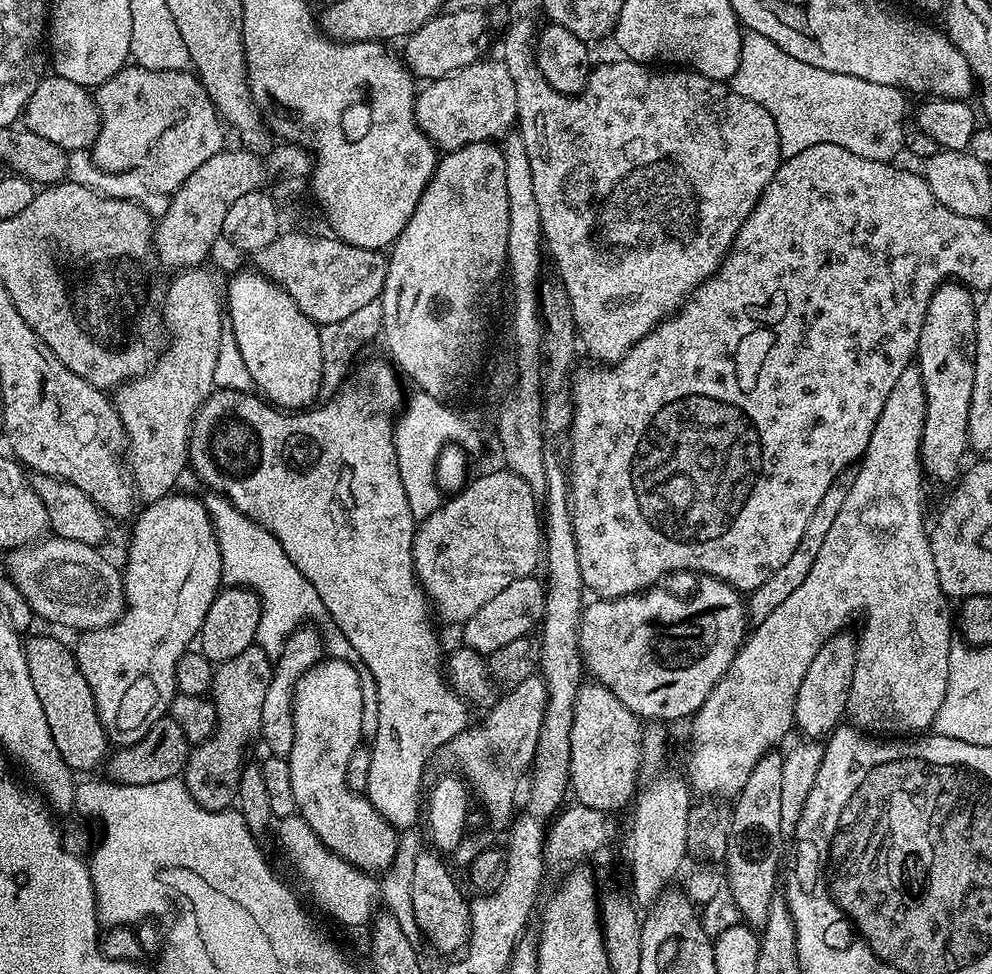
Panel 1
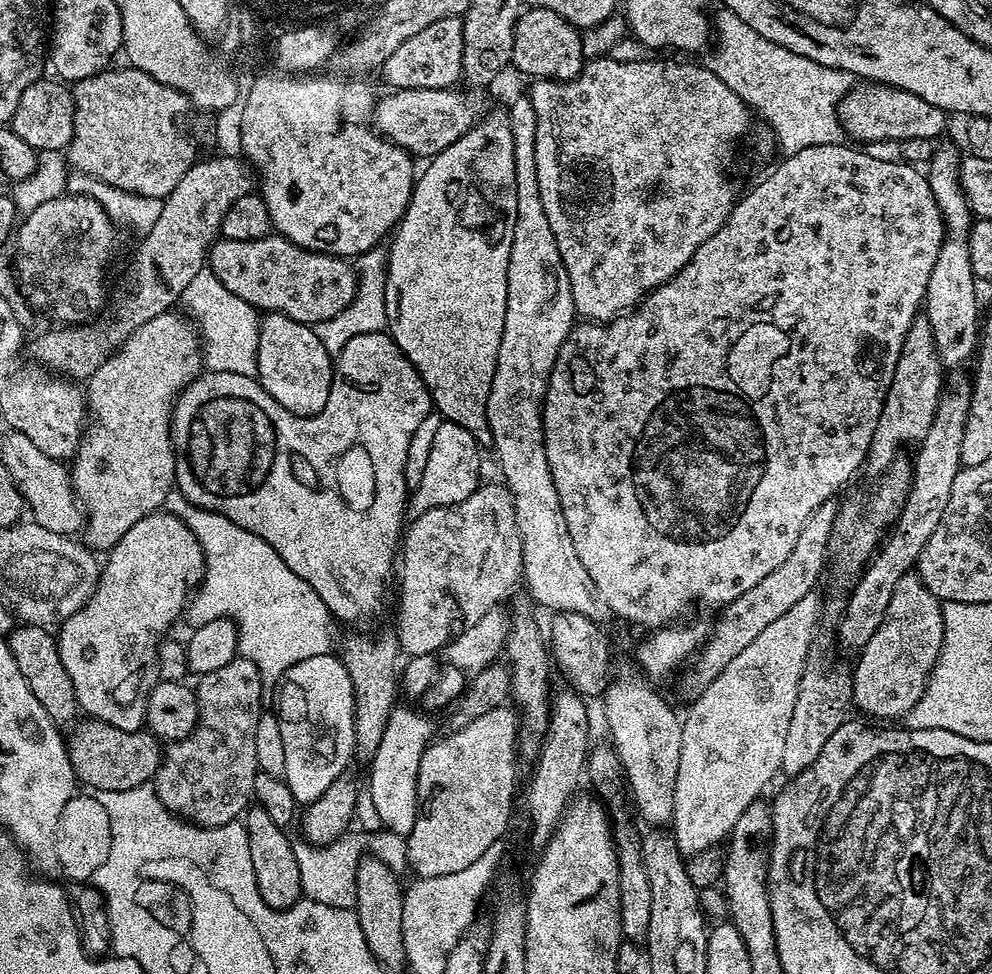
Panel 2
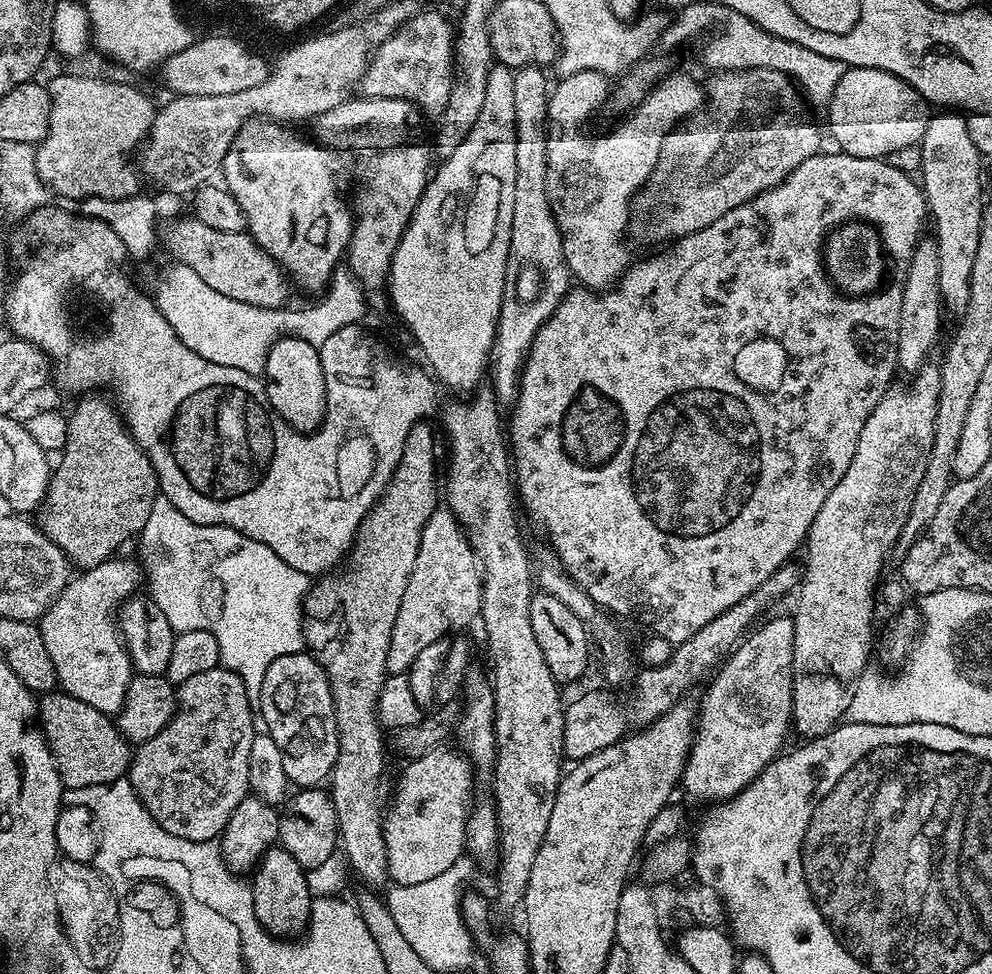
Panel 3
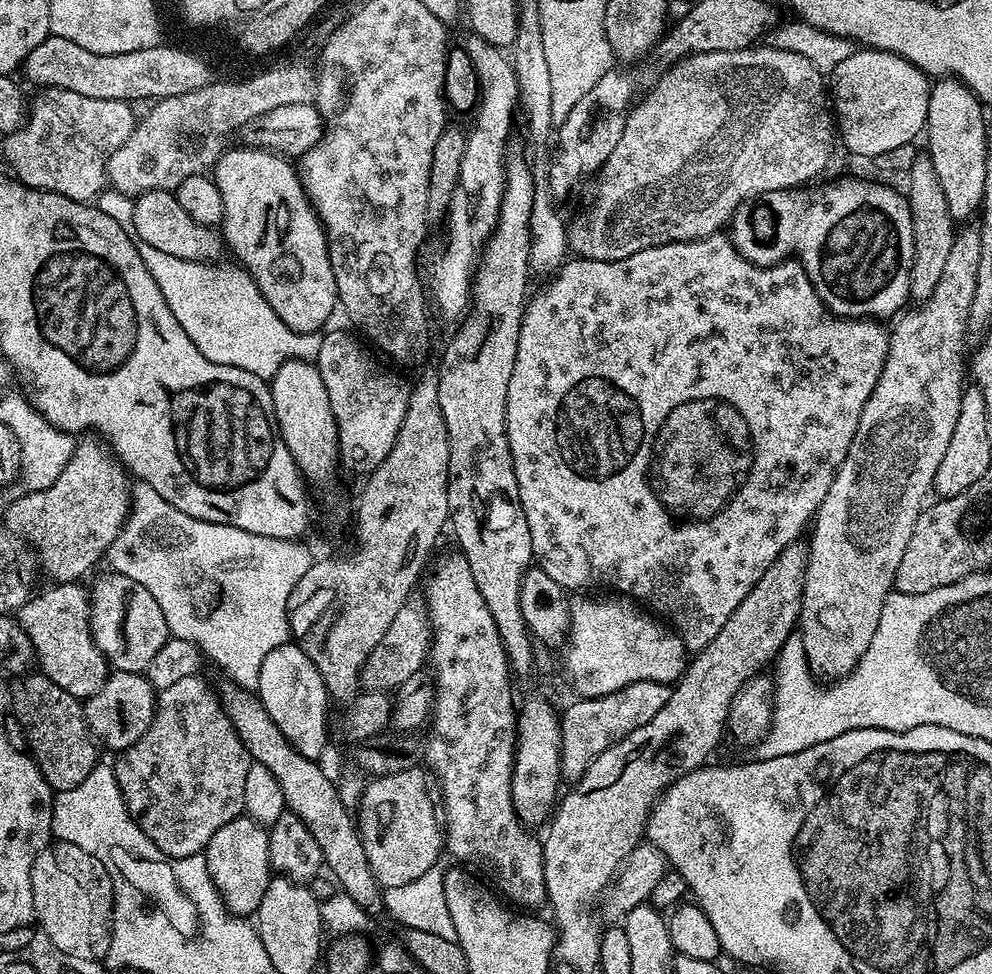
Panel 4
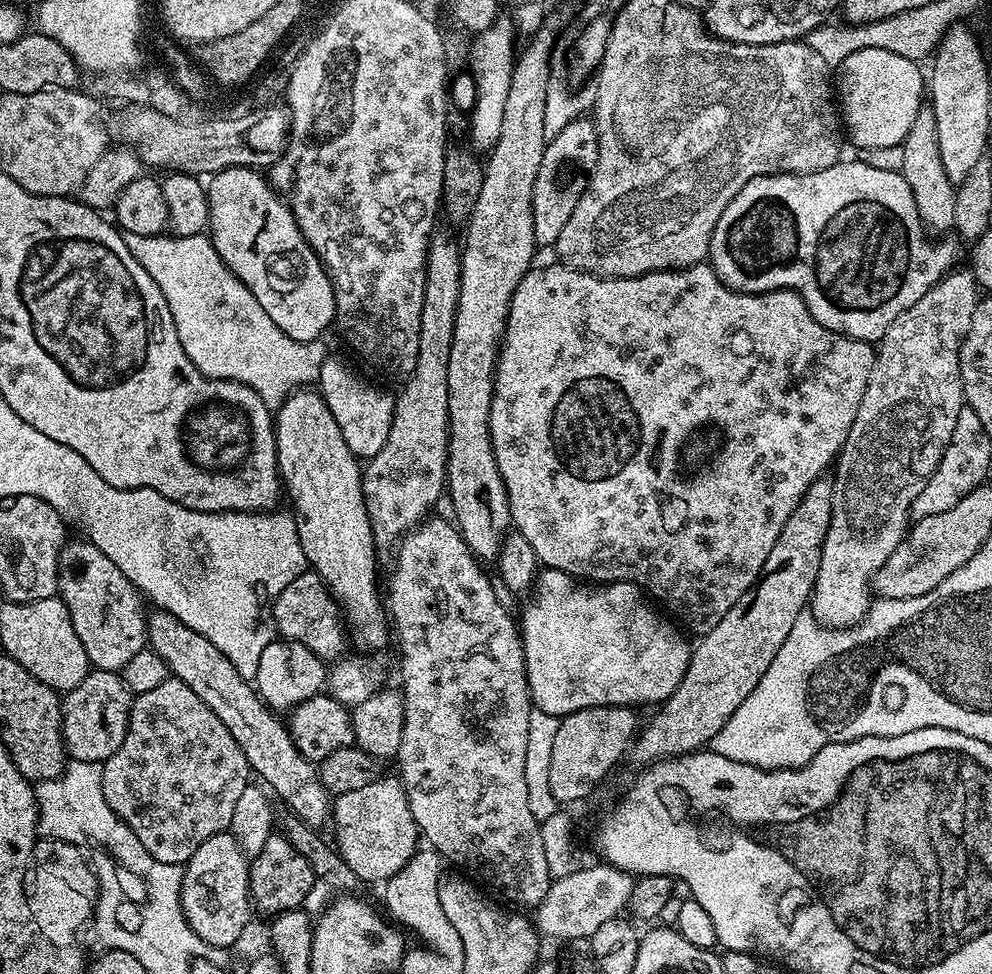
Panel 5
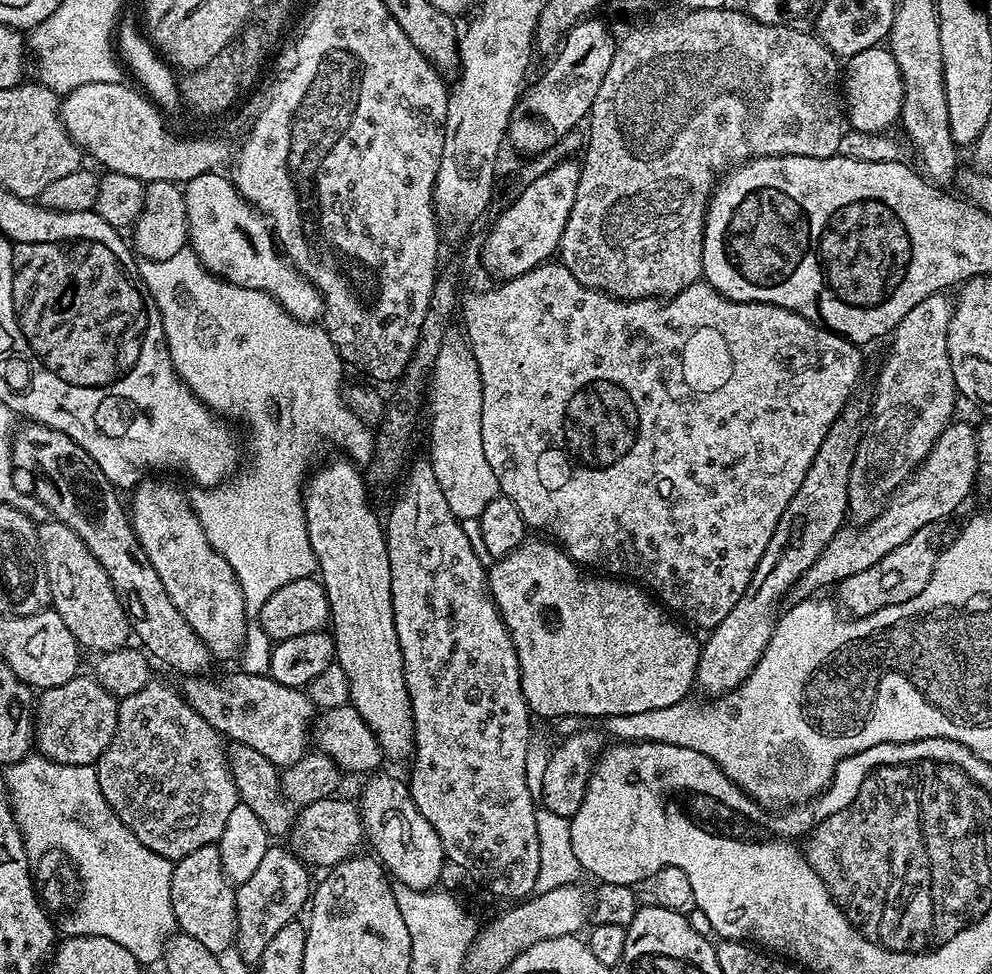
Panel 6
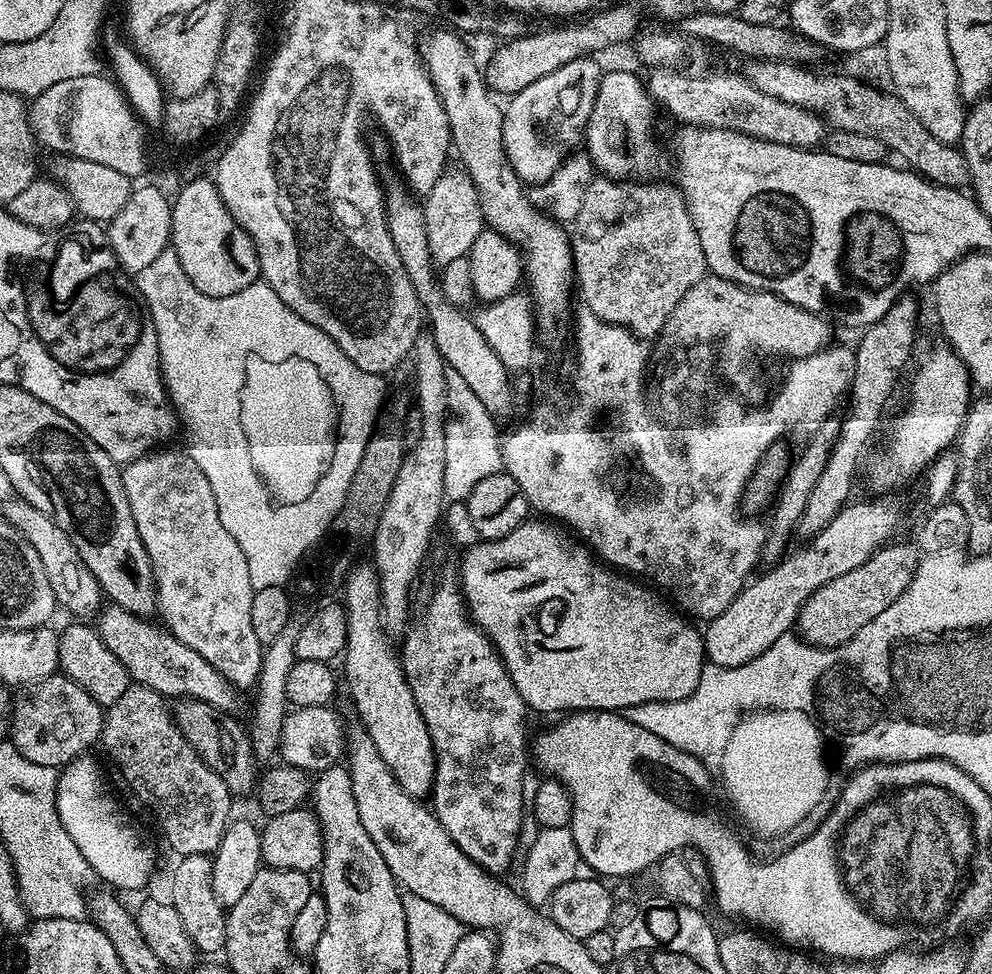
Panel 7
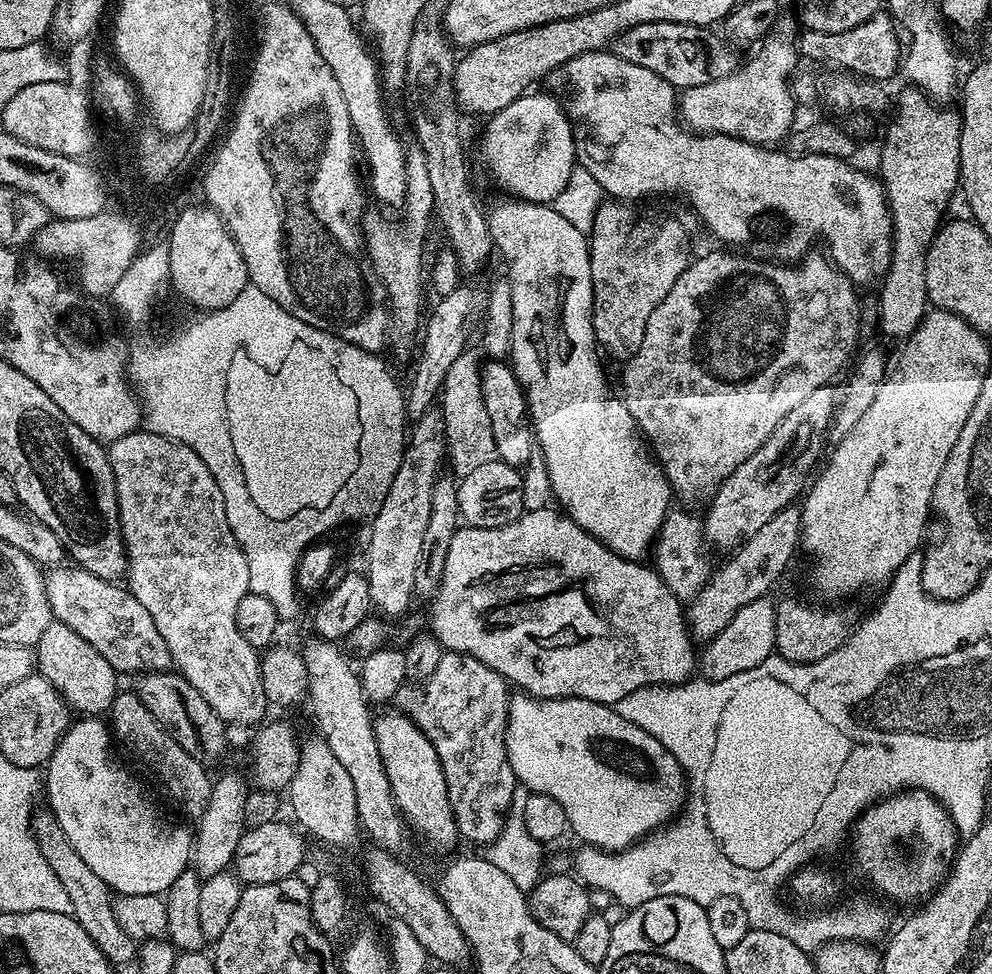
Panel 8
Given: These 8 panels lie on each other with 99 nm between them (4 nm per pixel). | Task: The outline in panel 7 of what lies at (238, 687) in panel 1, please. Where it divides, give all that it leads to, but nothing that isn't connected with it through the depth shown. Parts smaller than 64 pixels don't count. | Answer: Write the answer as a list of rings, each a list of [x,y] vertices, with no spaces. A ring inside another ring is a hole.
[[[132,682],[129,683],[128,689],[126,690],[126,694],[122,694],[122,698],[118,698],[118,702],[114,702],[113,704],[107,705],[106,711],[104,713],[104,729],[102,730],[102,734],[100,735],[99,743],[104,744],[104,752],[106,755],[112,759],[112,764],[114,767],[120,771],[120,776],[124,779],[124,784],[129,788],[130,791],[136,795],[136,800],[141,804],[142,807],[145,808],[146,811],[149,812],[150,815],[156,819],[156,824],[160,827],[160,832],[164,835],[164,840],[169,844],[170,847],[176,851],[175,855],[177,857],[181,856],[189,856],[190,854],[202,854],[203,856],[212,856],[218,850],[218,846],[222,842],[222,838],[224,837],[224,831],[228,829],[228,825],[230,823],[230,817],[233,815],[232,812],[232,801],[234,801],[234,796],[229,792],[227,788],[227,784],[225,784],[199,757],[198,753],[193,750],[190,742],[183,736],[182,730],[176,724],[176,717],[174,715],[173,709],[169,706],[169,701],[165,699],[165,697],[160,696],[154,690],[150,690],[146,686],[142,686],[141,684]]]

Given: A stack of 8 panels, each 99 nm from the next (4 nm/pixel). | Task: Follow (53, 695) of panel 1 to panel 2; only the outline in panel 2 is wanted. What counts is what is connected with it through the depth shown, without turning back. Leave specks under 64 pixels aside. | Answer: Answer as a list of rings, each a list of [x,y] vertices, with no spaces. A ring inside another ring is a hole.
[[[21,623],[6,639],[14,662],[18,662],[18,670],[22,670],[22,678],[26,678],[34,698],[42,702],[42,710],[50,714],[57,726],[71,725],[78,716],[74,682],[70,682],[70,674],[66,674],[66,666],[62,666],[62,654],[58,654],[55,635],[47,627]]]

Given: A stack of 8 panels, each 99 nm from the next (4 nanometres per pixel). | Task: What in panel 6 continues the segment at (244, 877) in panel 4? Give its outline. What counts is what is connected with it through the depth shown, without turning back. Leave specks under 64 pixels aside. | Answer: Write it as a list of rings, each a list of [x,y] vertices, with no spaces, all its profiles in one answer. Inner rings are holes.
[[[216,844],[202,846],[194,854],[175,861],[170,882],[170,898],[176,919],[176,928],[190,938],[202,942],[206,950],[224,954],[233,947],[236,938],[236,893],[222,866]]]

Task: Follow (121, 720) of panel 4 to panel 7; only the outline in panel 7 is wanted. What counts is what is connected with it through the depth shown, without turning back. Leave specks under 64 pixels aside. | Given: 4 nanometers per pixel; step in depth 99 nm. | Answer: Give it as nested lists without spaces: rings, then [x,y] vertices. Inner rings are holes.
[[[57,674],[27,685],[21,692],[24,693],[12,701],[10,739],[22,758],[60,770],[77,756],[97,747],[104,729],[105,709],[69,676]]]

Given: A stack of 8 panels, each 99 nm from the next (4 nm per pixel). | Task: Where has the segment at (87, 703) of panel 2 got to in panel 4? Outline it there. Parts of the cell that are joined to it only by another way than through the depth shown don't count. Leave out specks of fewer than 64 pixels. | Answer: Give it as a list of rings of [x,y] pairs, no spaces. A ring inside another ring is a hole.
[[[53,583],[48,587],[52,588],[46,589],[45,592],[37,591],[29,596],[25,604],[18,609],[20,626],[30,638],[36,651],[35,663],[42,675],[50,678],[50,682],[54,682],[54,686],[62,686],[62,690],[66,690],[66,694],[74,694],[77,698],[93,696],[108,681],[110,665],[98,650],[92,637],[92,627],[88,624],[89,593],[85,589],[83,592],[79,583]]]

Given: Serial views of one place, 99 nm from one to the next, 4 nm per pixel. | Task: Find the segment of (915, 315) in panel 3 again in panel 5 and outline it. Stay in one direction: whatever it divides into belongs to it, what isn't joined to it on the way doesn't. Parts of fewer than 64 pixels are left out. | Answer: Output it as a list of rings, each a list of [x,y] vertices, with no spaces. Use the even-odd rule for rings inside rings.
[[[922,106],[918,110],[918,118],[914,118],[910,126],[910,134],[906,134],[904,143],[899,147],[902,150],[902,166],[898,170],[906,178],[906,186],[910,186],[910,194],[914,194],[914,206],[918,206],[918,214],[925,229],[929,233],[951,233],[955,222],[957,185],[952,184],[950,178],[946,178],[946,166],[942,166],[942,154],[938,154],[938,122],[934,122],[934,110],[931,106]]]

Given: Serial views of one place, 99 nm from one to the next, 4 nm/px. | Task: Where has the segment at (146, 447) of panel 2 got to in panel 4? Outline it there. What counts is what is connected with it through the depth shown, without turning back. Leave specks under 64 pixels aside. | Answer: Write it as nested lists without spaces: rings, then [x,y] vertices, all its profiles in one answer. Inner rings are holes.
[[[88,434],[77,439],[70,462],[55,482],[46,490],[20,494],[5,510],[2,524],[35,553],[49,581],[74,584],[107,557],[108,548],[128,521],[131,506],[129,473],[109,445]]]

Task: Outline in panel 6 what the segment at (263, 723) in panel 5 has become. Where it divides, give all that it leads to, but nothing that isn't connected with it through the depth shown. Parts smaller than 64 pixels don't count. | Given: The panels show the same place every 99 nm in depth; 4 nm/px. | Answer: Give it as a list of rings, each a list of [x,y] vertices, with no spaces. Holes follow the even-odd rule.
[[[25,423],[25,428],[15,433],[12,441],[12,463],[32,479],[31,491],[37,500],[48,508],[55,519],[61,520],[82,542],[106,570],[118,598],[128,615],[131,631],[141,640],[143,651],[153,661],[161,660],[168,668],[184,672],[185,677],[200,676],[214,657],[202,638],[182,618],[178,606],[170,602],[158,570],[150,562],[146,550],[132,528],[129,509],[120,501],[121,493],[115,484],[98,470],[98,462],[74,442],[65,432],[54,430],[45,424]]]

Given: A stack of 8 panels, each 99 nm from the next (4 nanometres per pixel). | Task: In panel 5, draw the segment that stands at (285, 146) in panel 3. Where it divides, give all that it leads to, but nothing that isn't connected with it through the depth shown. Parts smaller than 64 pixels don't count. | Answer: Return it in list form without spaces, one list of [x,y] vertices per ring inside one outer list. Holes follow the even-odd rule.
[[[227,168],[215,173],[212,181],[207,181],[208,226],[214,250],[222,262],[239,280],[258,298],[258,306],[270,314],[274,326],[278,326],[290,338],[298,342],[310,342],[321,339],[328,327],[333,327],[336,318],[336,291],[332,289],[332,280],[316,251],[308,245],[298,222],[288,208],[288,201],[264,180],[255,168]]]

